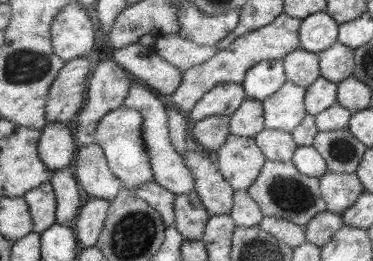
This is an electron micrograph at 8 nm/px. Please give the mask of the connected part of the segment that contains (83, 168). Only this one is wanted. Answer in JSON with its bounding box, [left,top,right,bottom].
[72,144,124,200]

